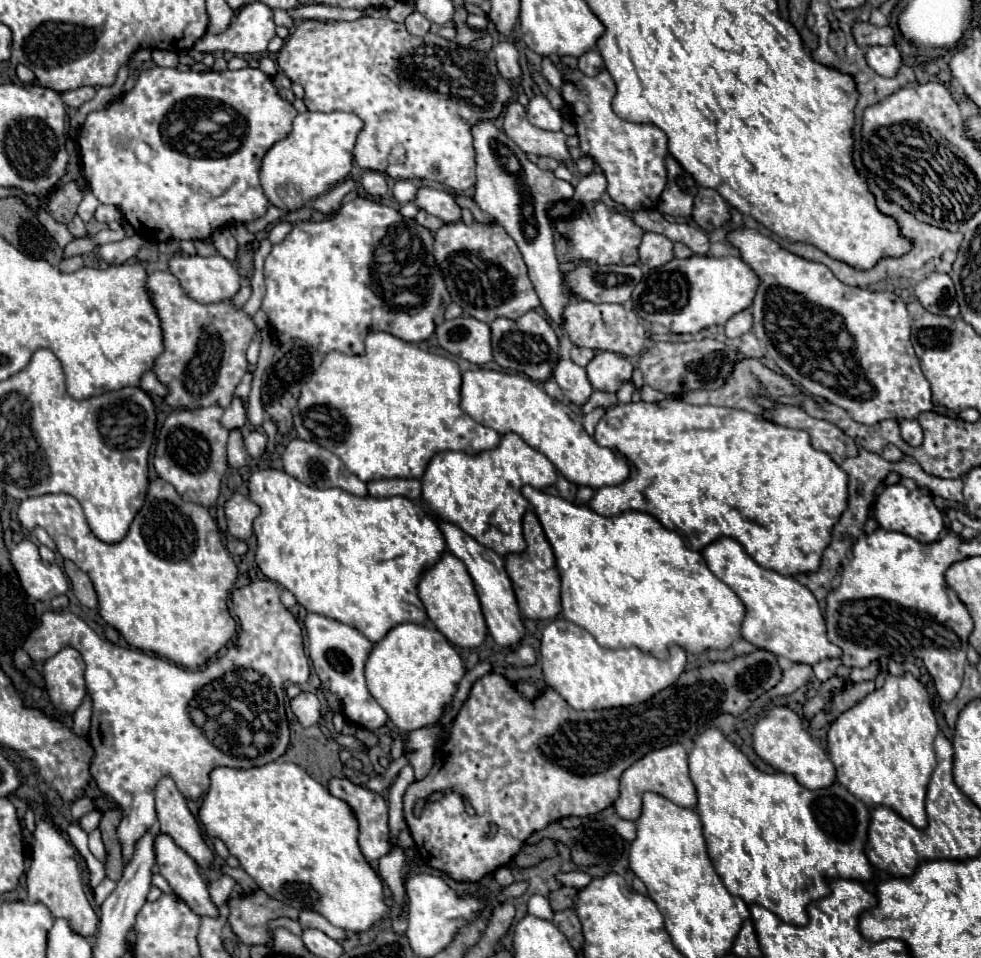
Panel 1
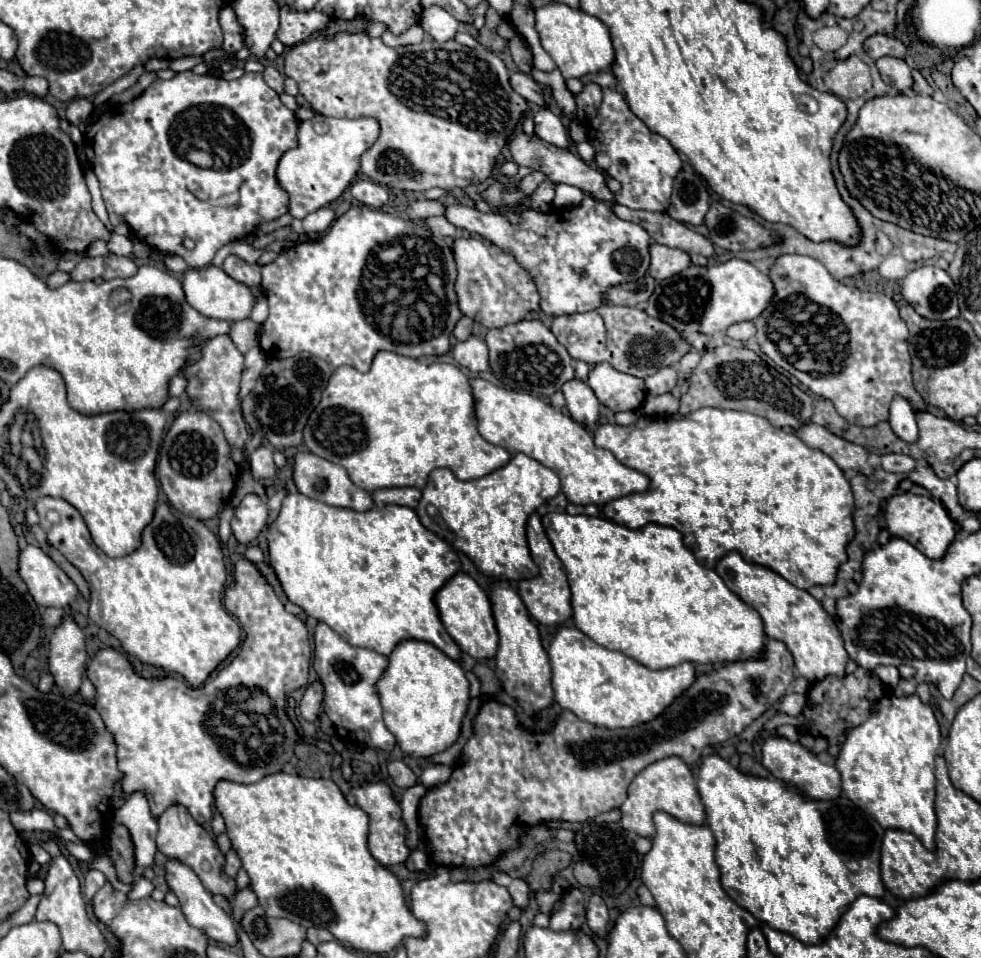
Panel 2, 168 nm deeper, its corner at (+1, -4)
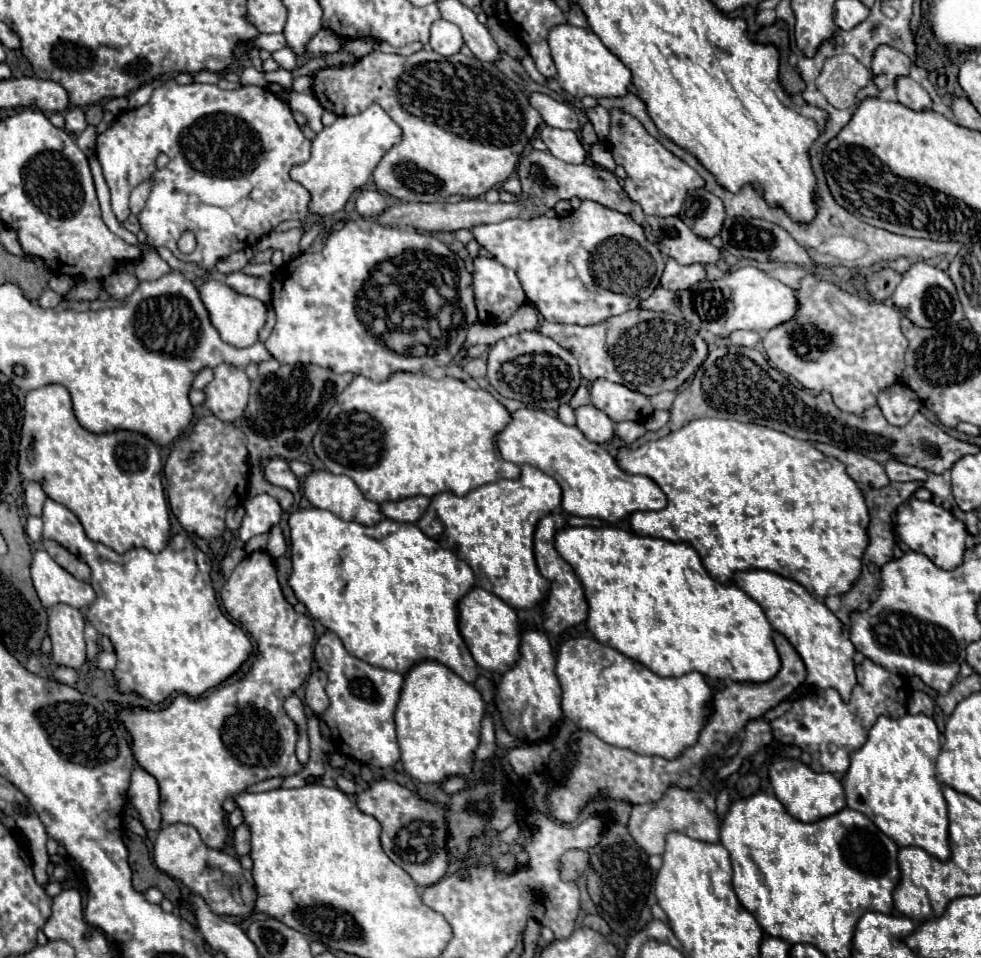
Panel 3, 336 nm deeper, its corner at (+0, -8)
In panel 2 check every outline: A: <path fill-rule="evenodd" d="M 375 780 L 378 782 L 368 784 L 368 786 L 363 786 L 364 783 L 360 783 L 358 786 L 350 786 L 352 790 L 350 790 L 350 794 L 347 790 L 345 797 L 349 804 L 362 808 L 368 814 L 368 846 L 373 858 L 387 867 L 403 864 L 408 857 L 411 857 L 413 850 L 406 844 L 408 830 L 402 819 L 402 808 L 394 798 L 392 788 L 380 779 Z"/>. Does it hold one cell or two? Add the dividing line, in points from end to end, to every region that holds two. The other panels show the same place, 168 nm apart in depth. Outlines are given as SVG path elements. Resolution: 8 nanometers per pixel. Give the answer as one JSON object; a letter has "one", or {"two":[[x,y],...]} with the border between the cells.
{"A":"one"}

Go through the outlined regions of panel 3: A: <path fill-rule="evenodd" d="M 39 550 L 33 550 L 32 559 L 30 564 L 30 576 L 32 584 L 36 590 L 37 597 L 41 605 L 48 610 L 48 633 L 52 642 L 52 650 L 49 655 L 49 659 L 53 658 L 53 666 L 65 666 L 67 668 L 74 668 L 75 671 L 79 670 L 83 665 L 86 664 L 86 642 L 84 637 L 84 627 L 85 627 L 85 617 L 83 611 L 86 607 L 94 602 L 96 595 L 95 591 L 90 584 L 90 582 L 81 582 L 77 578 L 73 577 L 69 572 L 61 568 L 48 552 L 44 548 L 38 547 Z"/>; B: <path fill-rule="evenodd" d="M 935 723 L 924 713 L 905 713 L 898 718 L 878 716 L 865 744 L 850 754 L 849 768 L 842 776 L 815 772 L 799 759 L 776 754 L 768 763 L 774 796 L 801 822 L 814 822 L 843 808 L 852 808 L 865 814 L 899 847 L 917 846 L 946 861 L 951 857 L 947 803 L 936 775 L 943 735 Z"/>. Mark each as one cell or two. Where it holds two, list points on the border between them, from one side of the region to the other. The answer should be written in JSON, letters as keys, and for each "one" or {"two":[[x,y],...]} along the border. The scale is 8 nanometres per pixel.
{"A":{"two":[[48,610],[56,603],[66,603],[83,610]]},"B":{"two":[[840,776],[843,791],[846,806]]}}

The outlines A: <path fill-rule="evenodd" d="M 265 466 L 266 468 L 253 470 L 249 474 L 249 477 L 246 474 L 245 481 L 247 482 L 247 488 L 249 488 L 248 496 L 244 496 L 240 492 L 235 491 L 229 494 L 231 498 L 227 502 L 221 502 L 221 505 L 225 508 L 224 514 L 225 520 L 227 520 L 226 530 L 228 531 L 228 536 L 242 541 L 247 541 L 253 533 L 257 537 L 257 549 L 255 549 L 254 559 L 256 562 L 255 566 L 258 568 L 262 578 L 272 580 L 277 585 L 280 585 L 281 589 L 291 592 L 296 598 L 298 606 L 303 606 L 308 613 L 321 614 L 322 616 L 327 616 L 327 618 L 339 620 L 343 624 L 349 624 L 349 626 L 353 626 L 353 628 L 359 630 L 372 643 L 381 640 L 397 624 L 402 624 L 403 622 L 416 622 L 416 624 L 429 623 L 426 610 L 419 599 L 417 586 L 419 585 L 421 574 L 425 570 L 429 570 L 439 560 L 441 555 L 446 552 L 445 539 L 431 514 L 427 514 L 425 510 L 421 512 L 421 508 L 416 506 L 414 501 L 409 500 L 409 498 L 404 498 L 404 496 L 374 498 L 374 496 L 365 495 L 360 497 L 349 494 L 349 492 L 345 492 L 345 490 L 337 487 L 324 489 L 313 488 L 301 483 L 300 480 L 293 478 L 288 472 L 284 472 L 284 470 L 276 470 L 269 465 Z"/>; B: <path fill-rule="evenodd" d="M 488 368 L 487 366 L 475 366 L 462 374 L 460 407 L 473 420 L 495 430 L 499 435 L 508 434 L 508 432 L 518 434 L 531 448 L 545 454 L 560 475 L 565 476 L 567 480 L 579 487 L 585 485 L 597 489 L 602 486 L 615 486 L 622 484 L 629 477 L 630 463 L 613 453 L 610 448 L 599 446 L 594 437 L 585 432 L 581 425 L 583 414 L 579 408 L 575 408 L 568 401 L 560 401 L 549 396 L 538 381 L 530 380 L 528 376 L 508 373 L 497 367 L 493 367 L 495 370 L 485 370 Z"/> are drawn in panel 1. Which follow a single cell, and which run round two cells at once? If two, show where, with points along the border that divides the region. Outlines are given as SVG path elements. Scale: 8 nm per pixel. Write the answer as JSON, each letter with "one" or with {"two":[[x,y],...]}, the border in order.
{"A":{"two":[[248,496],[259,508],[259,513],[251,525],[253,532]]},"B":"one"}

